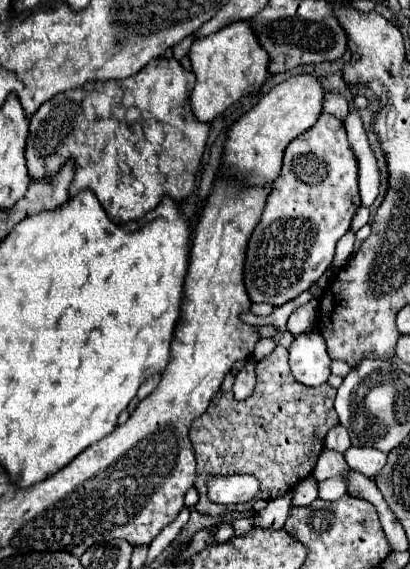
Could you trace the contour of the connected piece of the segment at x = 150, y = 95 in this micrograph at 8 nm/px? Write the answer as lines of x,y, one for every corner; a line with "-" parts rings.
156,58
138,74
126,80
92,82
54,96
46,104
42,104
40,110
30,118
30,136
26,140
28,176
32,176
32,180
50,178
66,162
74,162
70,198
74,198
74,194
82,190
92,190
110,220
118,226
140,220
166,196
176,204
184,204
192,194
196,172
210,132
210,124
198,122
188,106
194,80
194,72
182,68
178,60

